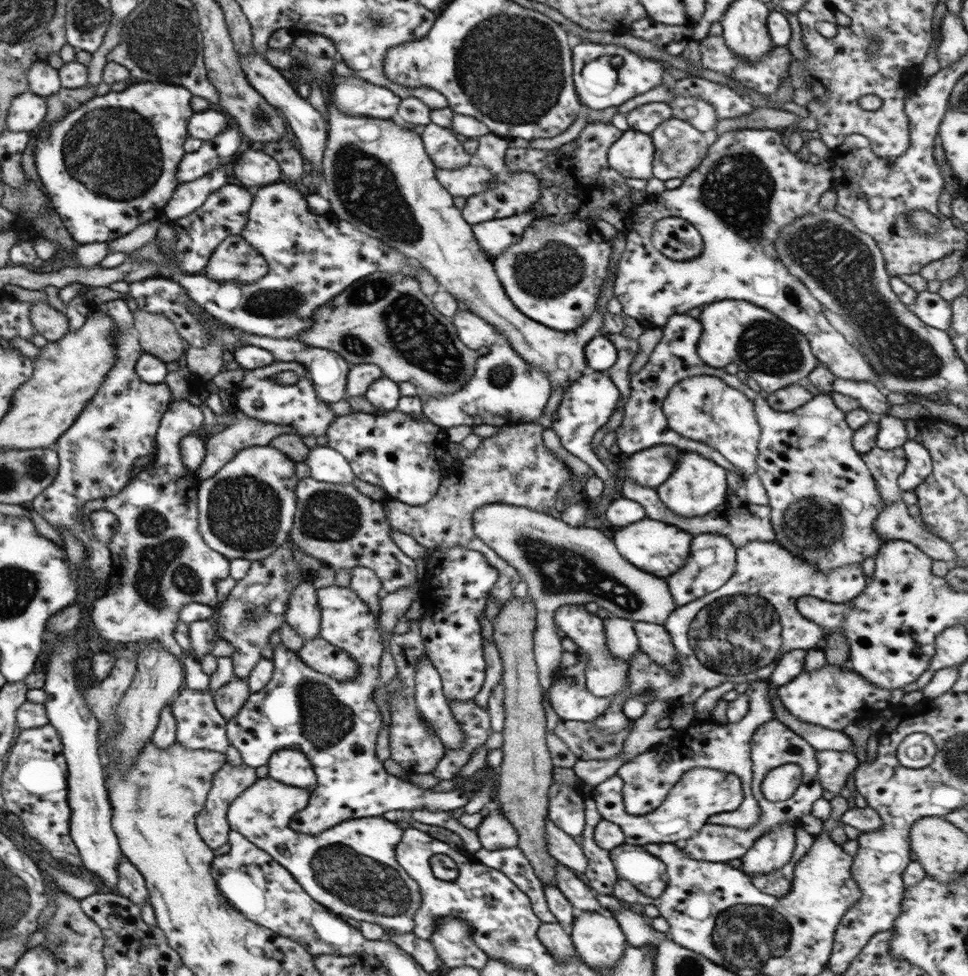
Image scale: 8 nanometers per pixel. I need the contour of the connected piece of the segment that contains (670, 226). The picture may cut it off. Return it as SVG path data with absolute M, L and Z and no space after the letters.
M678 217L655 222L652 240L660 254L674 260L696 258L702 252L703 240L699 230L691 222Z

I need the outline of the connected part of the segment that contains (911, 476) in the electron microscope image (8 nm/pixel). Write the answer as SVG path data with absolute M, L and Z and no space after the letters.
M918 439L907 441L901 447L905 450L907 463L897 483L902 492L915 490L933 471L931 454Z

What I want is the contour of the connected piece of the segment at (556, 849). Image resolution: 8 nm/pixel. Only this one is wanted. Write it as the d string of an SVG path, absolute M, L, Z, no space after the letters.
M546 818L545 832L548 853L556 858L556 862L577 874L585 873L588 858L584 855L578 839L566 835L549 818Z

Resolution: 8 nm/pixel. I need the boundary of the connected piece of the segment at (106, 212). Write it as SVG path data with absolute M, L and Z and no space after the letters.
M141 81L140 83L128 84L124 90L119 92L110 90L105 95L97 95L85 102L80 108L69 111L68 116L61 118L61 120L57 120L53 124L49 124L49 126L40 126L34 153L34 164L40 177L39 184L42 184L45 188L44 193L51 200L54 210L60 215L67 231L76 242L88 244L110 242L122 238L125 234L136 229L137 226L149 220L160 218L161 214L166 211L166 206L170 204L175 190L180 185L178 170L187 154L186 140L190 136L191 116L195 113L190 107L190 98L192 96L193 94L187 87Z

